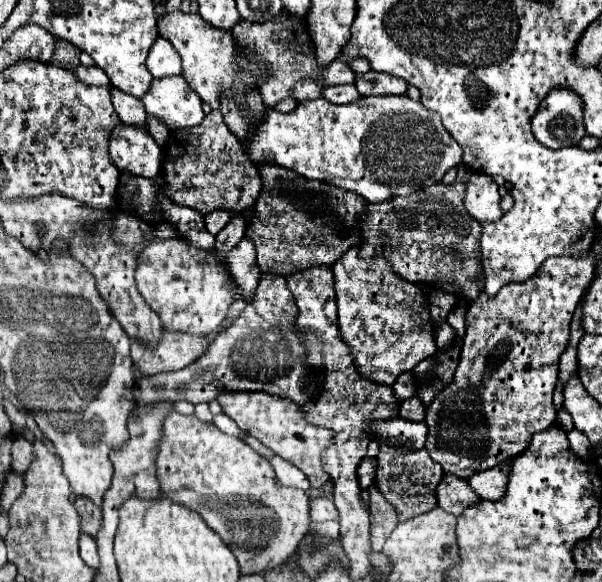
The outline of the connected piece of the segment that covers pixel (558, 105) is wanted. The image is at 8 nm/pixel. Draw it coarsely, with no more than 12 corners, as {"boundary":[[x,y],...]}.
{"boundary":[[556,88],[534,114],[532,134],[550,150],[586,136],[582,100]]}

